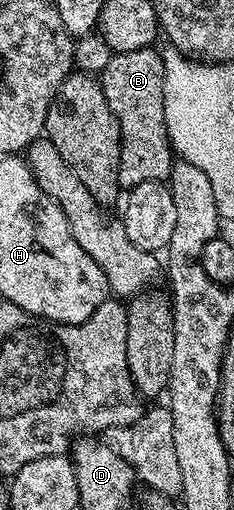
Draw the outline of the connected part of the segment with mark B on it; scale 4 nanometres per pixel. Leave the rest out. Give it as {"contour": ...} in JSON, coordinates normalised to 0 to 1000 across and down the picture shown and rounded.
{"contour":[[[645,92],[479,106],[432,149],[449,198],[509,239],[517,308],[509,310],[513,369],[556,371],[607,359],[675,359],[731,339],[739,298],[705,245],[697,196],[697,112]]]}

